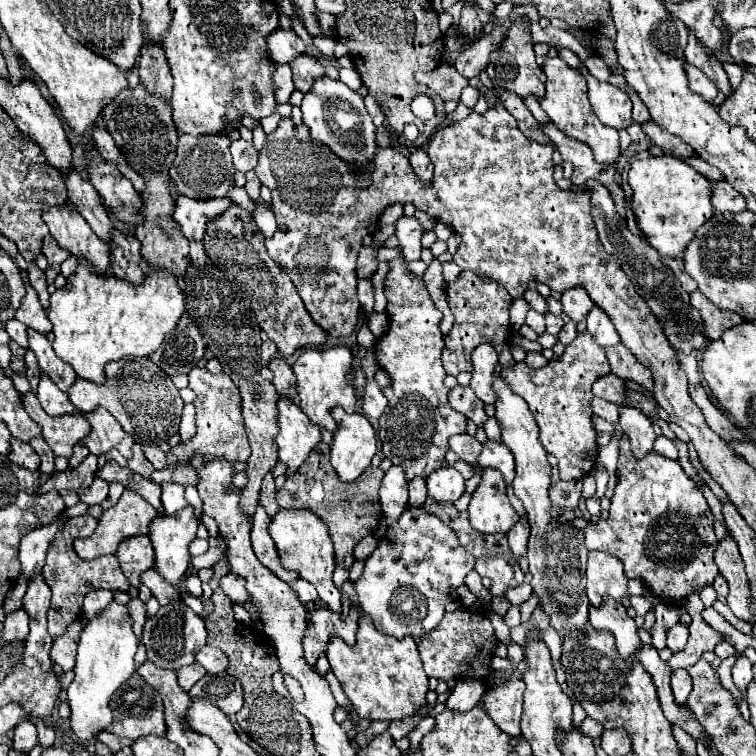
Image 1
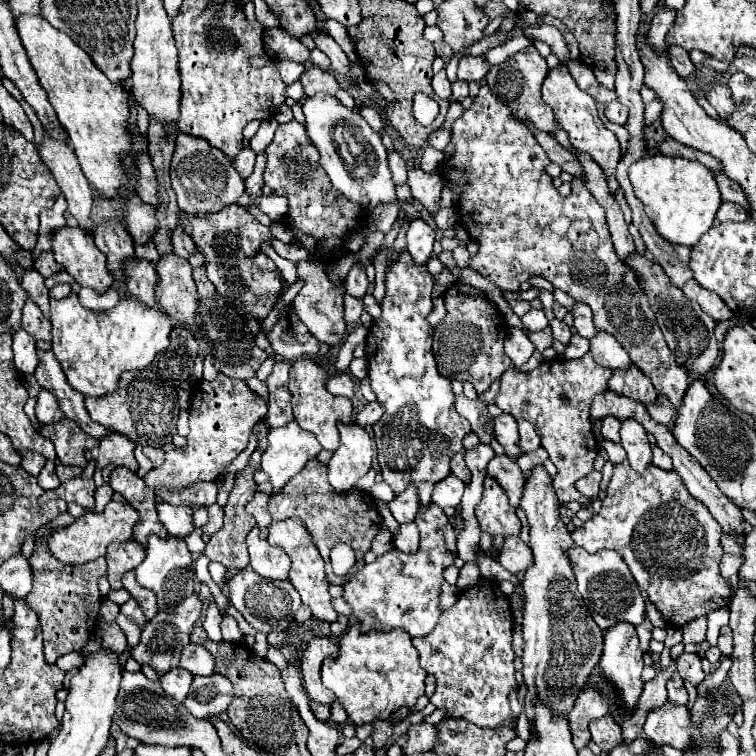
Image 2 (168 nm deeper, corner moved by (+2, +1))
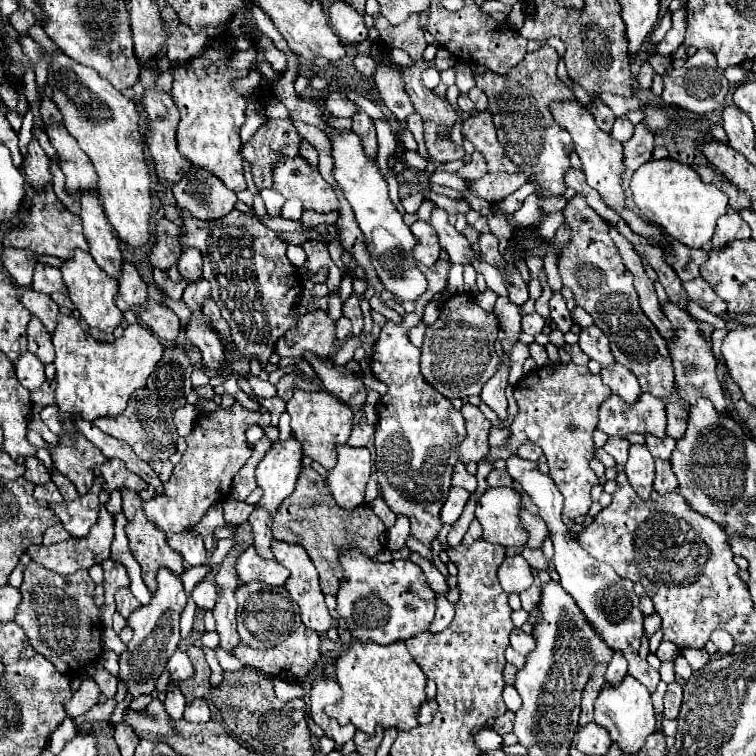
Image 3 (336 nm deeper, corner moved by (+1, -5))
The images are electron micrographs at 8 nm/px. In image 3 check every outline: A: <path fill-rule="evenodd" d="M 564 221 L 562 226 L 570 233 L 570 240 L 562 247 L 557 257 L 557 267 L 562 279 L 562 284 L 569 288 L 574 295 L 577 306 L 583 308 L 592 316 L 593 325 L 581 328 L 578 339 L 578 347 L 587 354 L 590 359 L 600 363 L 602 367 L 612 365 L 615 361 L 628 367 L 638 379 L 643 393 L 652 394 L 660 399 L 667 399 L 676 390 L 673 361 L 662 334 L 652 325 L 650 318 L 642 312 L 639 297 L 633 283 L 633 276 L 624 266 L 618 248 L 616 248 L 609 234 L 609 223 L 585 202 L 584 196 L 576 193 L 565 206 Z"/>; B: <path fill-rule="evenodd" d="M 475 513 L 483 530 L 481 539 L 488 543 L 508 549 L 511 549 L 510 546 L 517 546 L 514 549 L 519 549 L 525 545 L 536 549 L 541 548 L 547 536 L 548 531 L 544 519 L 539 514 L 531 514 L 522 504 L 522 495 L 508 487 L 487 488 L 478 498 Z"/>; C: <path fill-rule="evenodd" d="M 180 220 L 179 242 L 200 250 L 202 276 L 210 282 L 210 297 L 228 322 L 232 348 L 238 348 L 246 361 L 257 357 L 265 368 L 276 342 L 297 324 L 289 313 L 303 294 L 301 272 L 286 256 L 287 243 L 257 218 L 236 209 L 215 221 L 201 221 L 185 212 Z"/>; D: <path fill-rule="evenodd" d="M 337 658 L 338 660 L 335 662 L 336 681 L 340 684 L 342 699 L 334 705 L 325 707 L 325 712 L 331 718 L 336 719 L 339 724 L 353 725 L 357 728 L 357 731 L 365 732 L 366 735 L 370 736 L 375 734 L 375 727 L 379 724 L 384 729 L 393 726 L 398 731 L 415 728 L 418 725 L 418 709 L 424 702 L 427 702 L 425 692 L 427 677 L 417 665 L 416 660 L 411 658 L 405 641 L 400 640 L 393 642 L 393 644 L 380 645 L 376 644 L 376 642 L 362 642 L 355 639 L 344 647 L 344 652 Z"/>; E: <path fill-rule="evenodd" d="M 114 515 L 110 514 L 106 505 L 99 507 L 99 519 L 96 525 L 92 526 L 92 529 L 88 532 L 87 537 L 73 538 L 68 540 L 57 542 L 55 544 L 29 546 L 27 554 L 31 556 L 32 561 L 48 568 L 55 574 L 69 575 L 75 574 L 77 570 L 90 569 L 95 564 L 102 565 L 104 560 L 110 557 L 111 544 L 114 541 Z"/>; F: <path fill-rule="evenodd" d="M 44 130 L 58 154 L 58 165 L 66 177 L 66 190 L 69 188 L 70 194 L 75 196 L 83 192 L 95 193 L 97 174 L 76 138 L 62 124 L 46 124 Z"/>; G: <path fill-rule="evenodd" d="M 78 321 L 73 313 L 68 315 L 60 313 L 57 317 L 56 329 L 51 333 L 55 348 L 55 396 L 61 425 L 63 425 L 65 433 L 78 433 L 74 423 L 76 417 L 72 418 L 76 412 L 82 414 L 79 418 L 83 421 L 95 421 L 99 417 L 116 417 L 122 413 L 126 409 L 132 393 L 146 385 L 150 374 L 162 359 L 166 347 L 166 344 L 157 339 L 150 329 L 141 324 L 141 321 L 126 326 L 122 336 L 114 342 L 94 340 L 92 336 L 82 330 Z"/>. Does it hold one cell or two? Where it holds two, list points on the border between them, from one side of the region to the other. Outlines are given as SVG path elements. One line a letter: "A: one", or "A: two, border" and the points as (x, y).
A: two, border (593, 325), (607, 337), (609, 349), (615, 360)
B: two, border (522, 504), (518, 512), (518, 522), (526, 532), (526, 544)
C: one
D: one
E: one
F: one
G: one

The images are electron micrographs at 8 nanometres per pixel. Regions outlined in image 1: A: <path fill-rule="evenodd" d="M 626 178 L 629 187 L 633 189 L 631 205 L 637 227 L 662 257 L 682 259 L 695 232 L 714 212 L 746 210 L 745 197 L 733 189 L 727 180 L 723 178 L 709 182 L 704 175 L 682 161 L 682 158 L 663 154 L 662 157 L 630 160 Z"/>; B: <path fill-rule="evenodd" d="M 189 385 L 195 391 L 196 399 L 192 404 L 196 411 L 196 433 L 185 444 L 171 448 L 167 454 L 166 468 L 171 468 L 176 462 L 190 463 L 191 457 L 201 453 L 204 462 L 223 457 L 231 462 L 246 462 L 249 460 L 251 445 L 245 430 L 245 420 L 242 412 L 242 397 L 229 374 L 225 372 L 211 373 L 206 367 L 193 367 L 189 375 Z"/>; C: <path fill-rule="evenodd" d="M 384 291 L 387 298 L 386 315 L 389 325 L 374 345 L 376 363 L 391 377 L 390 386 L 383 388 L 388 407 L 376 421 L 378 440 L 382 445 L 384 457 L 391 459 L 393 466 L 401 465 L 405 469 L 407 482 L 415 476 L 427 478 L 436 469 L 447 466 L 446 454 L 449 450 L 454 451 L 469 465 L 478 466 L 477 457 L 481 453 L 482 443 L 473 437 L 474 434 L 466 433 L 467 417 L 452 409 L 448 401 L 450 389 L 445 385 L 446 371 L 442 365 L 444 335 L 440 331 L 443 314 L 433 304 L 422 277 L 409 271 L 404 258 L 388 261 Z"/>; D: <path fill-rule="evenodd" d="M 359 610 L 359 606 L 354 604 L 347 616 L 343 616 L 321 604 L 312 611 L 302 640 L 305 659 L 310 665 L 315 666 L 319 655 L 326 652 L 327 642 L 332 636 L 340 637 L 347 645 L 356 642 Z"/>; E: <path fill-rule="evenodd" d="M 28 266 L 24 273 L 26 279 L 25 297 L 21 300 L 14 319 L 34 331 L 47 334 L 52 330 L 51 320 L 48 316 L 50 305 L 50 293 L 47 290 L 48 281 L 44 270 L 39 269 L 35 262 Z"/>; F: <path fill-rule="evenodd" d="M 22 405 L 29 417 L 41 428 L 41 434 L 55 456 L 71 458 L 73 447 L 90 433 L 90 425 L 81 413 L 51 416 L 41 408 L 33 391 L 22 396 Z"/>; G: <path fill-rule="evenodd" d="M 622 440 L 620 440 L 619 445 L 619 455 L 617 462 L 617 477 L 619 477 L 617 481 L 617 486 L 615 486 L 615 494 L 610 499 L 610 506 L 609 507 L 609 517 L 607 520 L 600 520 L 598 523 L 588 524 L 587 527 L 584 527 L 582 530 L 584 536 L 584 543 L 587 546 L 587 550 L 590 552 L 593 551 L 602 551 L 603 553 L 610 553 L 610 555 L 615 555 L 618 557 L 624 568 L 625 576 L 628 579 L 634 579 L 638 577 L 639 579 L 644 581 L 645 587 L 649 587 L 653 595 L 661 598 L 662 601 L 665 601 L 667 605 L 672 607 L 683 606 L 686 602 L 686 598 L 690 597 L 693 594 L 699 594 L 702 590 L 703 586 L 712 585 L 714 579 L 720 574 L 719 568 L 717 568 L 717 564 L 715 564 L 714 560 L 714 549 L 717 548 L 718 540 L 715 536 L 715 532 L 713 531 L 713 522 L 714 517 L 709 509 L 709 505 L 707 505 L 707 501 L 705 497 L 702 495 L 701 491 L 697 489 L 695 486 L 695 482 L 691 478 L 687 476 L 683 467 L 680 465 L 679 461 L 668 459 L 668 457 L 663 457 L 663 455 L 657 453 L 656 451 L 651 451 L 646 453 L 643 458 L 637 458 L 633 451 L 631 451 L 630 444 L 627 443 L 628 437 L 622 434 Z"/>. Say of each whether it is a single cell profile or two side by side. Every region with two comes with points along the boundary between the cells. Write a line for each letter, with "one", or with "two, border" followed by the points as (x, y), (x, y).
A: two, border (710, 182), (710, 202), (714, 211)
B: one
C: two, border (465, 432), (454, 433), (447, 440), (450, 449)
D: one
E: two, border (27, 280), (37, 293), (40, 304), (47, 310)
F: one
G: one

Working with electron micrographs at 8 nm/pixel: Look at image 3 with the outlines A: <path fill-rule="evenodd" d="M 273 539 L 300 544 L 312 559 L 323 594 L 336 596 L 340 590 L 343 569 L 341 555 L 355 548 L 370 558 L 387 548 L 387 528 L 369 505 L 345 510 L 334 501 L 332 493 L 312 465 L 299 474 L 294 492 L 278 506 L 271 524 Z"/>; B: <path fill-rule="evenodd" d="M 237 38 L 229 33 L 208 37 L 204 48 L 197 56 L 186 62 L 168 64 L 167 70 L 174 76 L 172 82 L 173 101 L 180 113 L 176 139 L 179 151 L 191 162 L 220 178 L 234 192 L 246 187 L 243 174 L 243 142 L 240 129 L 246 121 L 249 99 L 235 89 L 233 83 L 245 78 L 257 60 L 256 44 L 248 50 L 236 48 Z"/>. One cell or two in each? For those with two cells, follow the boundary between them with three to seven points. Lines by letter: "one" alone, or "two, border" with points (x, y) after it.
A: one
B: one

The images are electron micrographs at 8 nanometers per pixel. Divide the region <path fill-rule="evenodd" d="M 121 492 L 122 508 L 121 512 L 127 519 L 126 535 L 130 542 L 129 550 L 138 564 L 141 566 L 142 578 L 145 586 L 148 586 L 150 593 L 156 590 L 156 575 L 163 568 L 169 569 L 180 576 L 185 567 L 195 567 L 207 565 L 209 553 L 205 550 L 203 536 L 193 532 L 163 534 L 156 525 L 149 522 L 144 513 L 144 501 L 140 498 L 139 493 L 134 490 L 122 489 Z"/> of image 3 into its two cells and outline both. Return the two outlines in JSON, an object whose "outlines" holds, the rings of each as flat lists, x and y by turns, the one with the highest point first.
{"outlines":[[[127,489,119,490,119,492,121,492,122,500,121,512,125,514,127,519,126,535,130,542,129,550,132,551,135,560,138,561,138,564,141,566,145,586,148,586,150,593,155,593,156,575,161,569,169,569,180,576,183,570,185,570,186,565,184,565,183,558,181,558,180,554,176,553,176,550,170,548,167,544,165,534,161,533,156,525,153,525,153,523,149,522,148,518,145,517,144,501,140,498,139,493]],[[193,532,165,534,170,548,176,550,186,567,207,565,209,553,205,550,203,536]]]}

